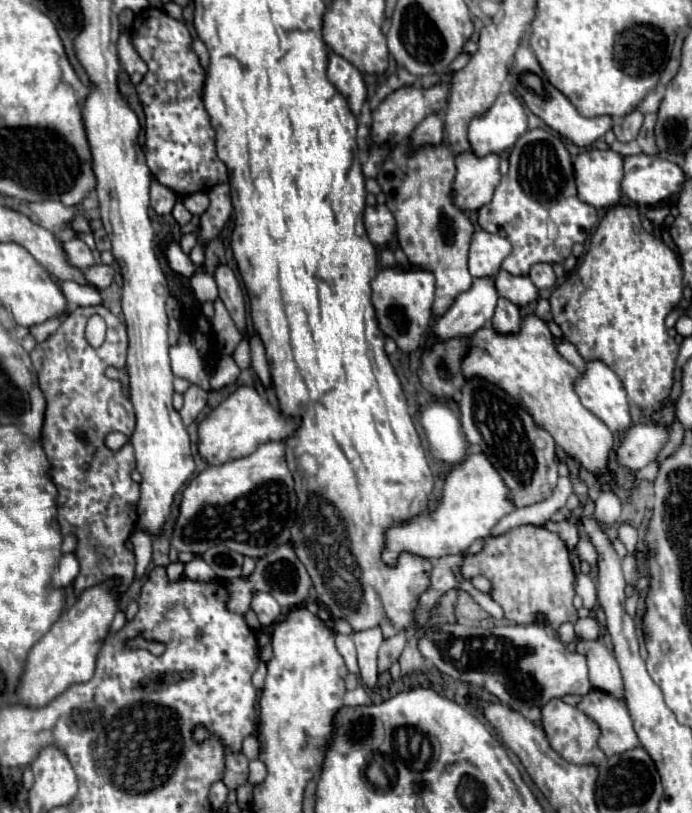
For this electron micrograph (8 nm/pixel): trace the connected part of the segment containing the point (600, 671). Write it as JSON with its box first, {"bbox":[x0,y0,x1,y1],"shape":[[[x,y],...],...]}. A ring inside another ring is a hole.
{"bbox":[577,641,623,699],"shape":[[[579,641],[577,651],[587,655],[591,685],[617,699],[623,699],[623,679],[615,655],[609,653],[601,641]]]}

